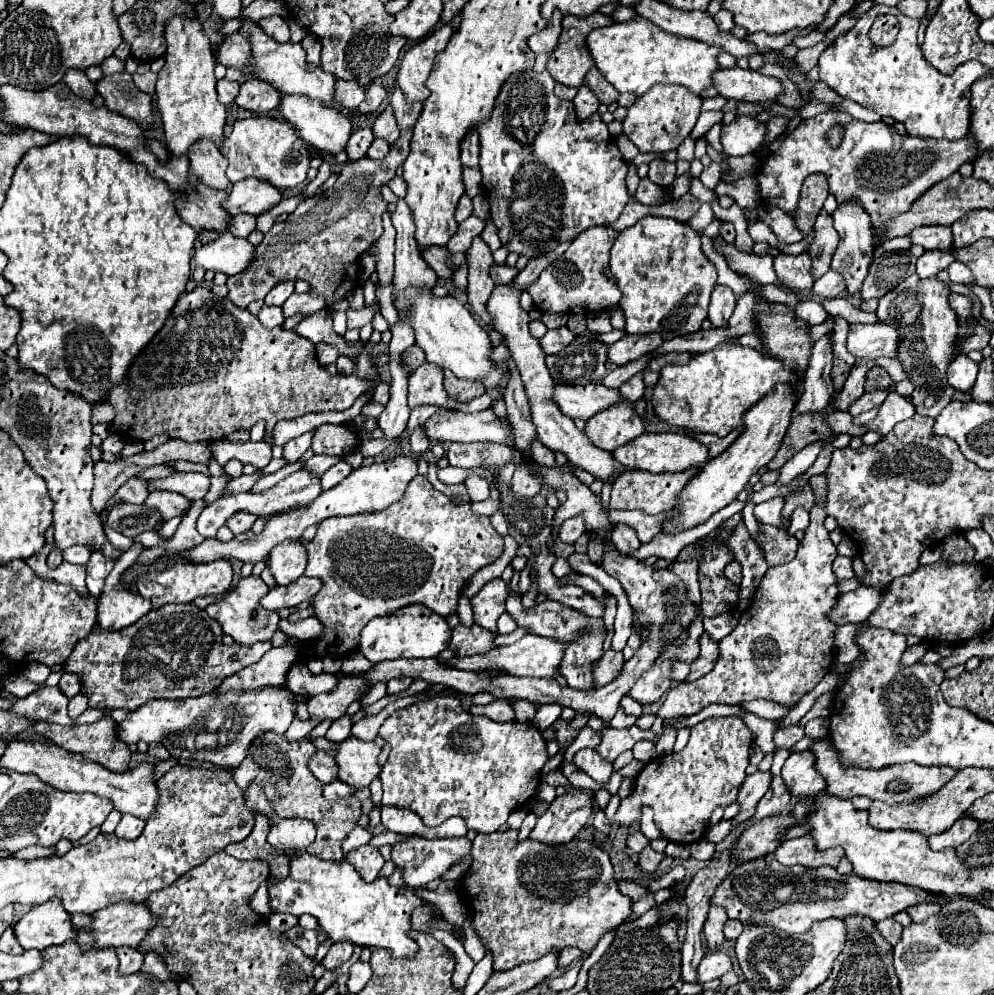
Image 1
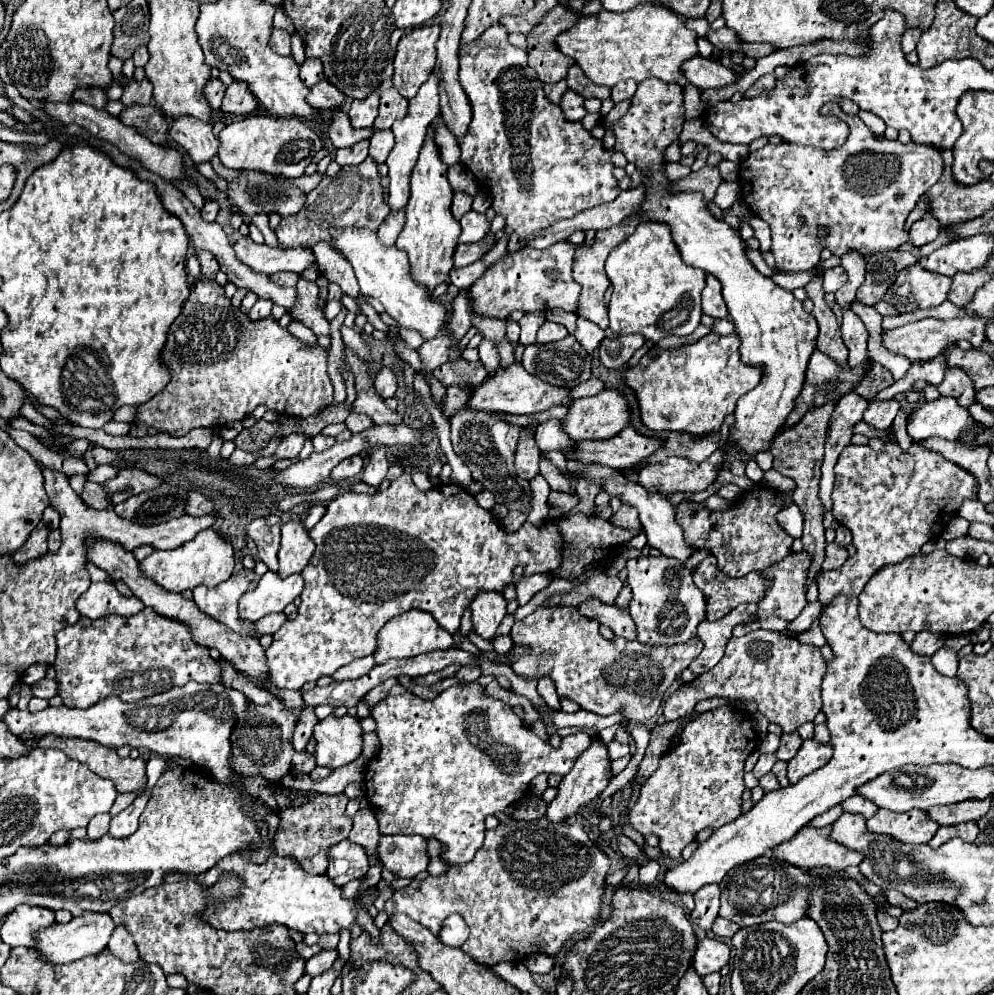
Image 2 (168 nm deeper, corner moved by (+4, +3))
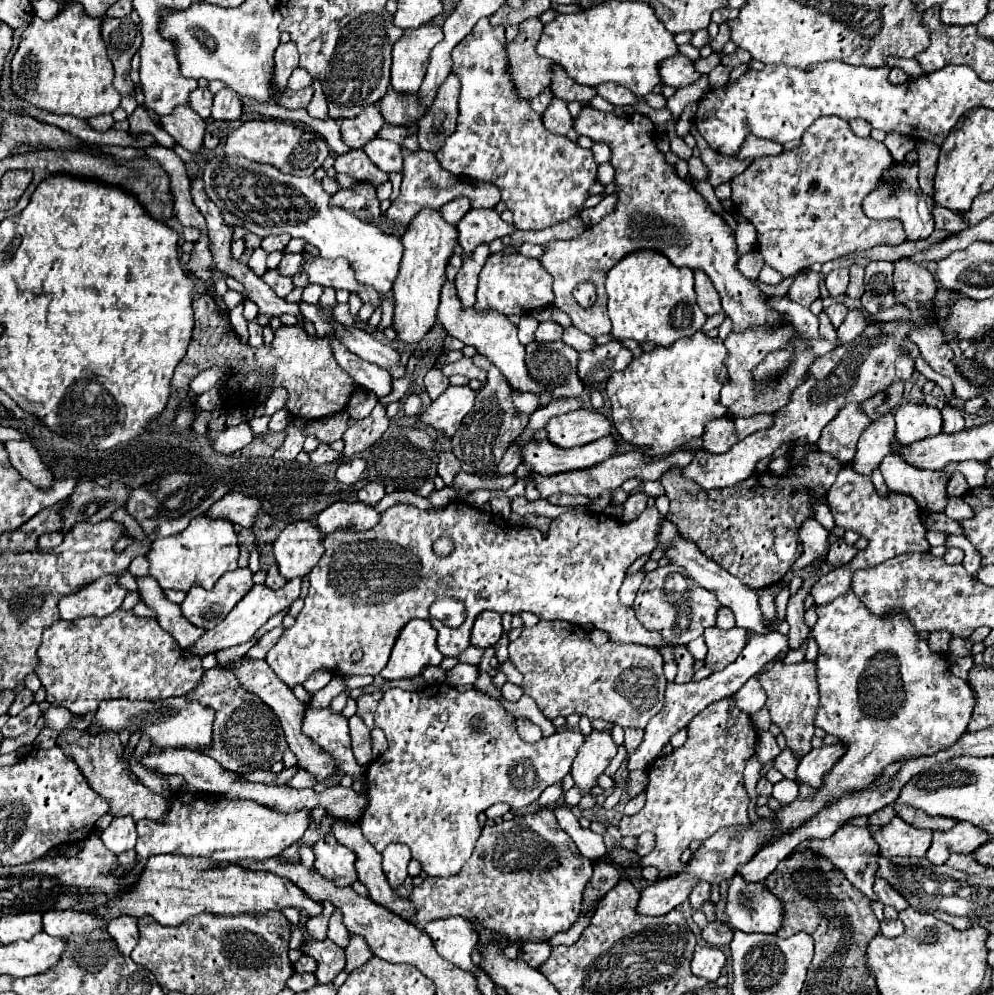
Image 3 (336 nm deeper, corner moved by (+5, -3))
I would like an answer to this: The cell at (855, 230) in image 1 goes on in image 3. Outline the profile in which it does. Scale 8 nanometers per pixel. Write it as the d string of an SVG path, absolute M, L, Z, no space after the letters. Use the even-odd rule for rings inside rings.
M834 303L834 305L830 305L830 307L824 309L824 313L830 317L830 323L834 325L834 329L842 325L842 321L844 321L844 317L846 317L846 311L848 311L848 309L846 309L844 305L840 305L840 303Z

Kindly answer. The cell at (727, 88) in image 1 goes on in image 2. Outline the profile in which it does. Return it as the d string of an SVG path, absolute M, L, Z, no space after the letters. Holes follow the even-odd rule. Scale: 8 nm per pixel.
M695 55L691 61L683 63L685 77L701 91L705 89L719 89L731 83L737 83L737 73L721 65L719 61L705 59L701 55Z

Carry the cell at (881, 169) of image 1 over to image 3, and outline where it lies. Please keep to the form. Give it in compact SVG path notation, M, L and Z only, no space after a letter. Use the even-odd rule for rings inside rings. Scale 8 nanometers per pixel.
M822 117L804 133L798 149L784 151L774 157L754 159L742 175L730 181L730 199L736 209L758 229L758 253L764 263L782 273L782 277L790 277L808 269L812 263L826 263L852 251L876 245L900 245L906 241L906 233L900 223L872 221L862 211L862 199L878 185L890 163L894 163L894 159L884 143L878 143L872 137L856 137L844 119Z

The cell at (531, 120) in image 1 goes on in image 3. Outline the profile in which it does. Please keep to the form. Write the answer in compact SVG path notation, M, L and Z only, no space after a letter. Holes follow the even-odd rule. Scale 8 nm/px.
M484 17L480 19L472 33L466 35L452 51L452 69L462 81L460 89L460 115L454 135L450 135L442 149L436 153L438 163L454 173L464 177L474 177L478 181L490 181L498 185L502 199L506 201L508 209L514 213L514 225L522 231L528 229L546 229L560 221L566 221L576 215L582 203L588 199L588 189L596 181L598 165L594 163L592 151L578 147L578 143L554 135L546 131L540 113L532 111L526 99L518 99L514 85L510 83L506 71L506 53L504 53L504 27L492 27L490 21Z

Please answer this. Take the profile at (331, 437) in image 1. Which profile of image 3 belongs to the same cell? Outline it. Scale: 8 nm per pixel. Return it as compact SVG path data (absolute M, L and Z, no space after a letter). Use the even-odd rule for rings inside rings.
M320 443L320 447L318 447L316 451L312 451L312 453L310 453L310 459L312 459L316 465L332 463L332 461L336 461L338 457L340 457L340 453L338 453L338 451L334 451L330 445L324 445L324 443Z

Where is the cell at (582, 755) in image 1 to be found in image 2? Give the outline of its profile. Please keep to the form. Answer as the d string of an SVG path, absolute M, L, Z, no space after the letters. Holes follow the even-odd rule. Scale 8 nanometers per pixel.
M395 685L373 709L373 719L377 723L381 751L369 763L369 801L377 807L381 831L389 835L417 833L425 839L435 837L445 843L443 859L453 865L473 859L475 851L483 843L487 815L495 815L515 801L521 801L529 791L531 779L535 779L539 773L567 775L577 757L591 745L589 735L577 731L575 735L563 739L563 747L553 749L523 725L521 717L513 713L511 705L487 697L481 685L451 685L433 701L423 701L409 689Z

